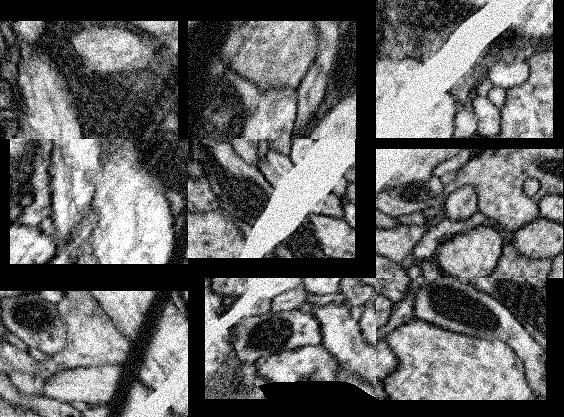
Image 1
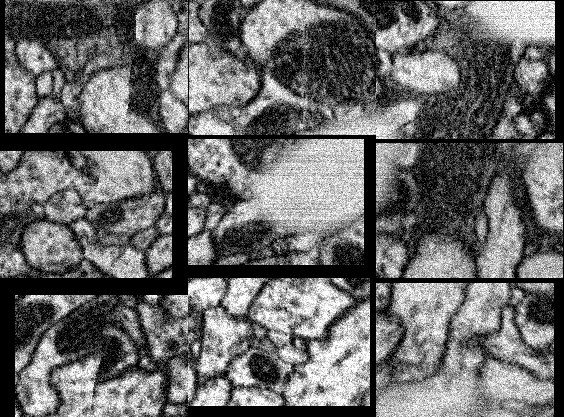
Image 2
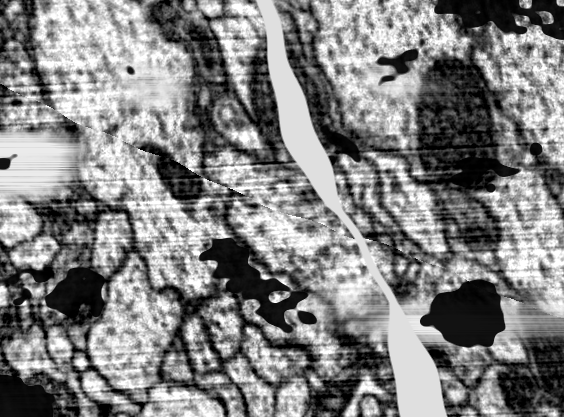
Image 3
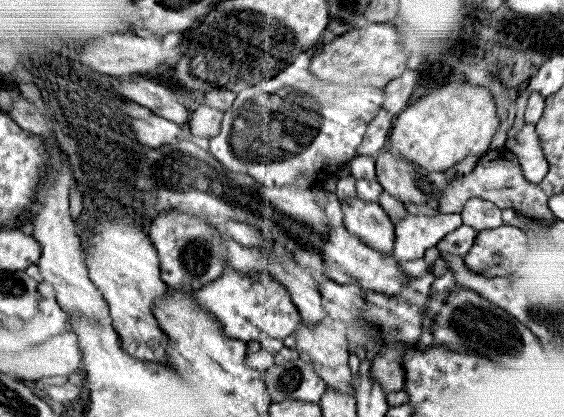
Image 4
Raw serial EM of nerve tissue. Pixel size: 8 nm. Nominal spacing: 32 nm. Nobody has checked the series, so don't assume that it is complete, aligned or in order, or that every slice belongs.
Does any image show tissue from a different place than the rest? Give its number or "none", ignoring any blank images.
3

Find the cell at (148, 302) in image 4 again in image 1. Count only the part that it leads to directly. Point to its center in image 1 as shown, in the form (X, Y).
(133, 238)

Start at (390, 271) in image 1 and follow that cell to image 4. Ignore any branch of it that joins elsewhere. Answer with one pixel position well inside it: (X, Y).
(342, 258)

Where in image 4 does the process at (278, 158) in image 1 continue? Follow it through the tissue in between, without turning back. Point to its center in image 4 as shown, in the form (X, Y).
(368, 221)

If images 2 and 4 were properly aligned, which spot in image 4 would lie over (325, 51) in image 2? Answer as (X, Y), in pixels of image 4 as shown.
(246, 39)

